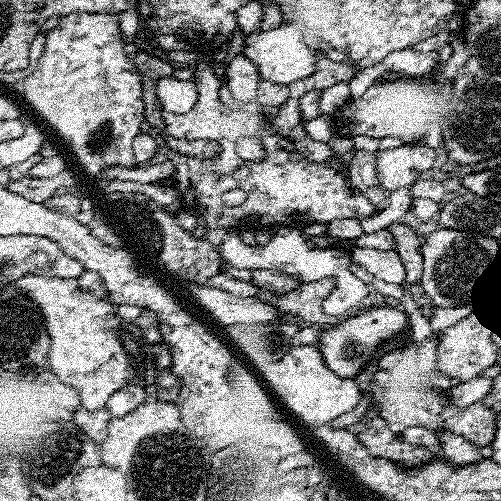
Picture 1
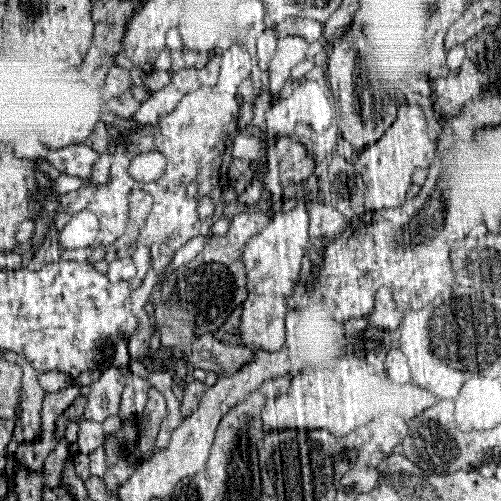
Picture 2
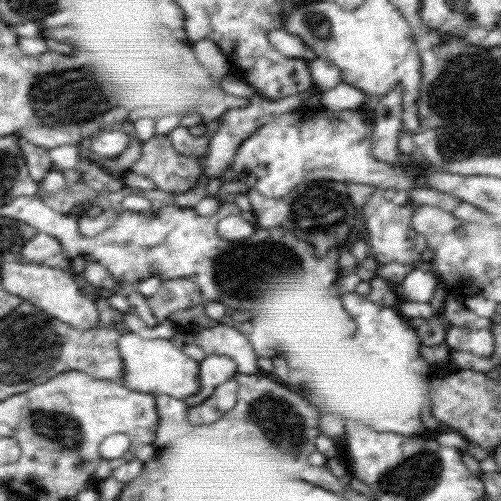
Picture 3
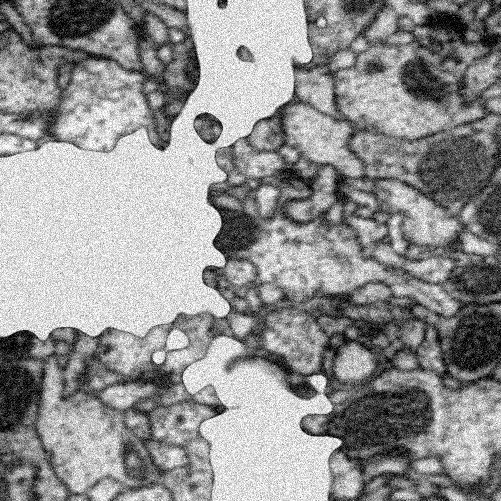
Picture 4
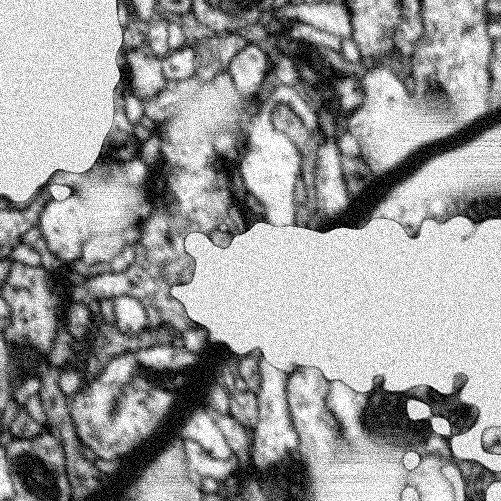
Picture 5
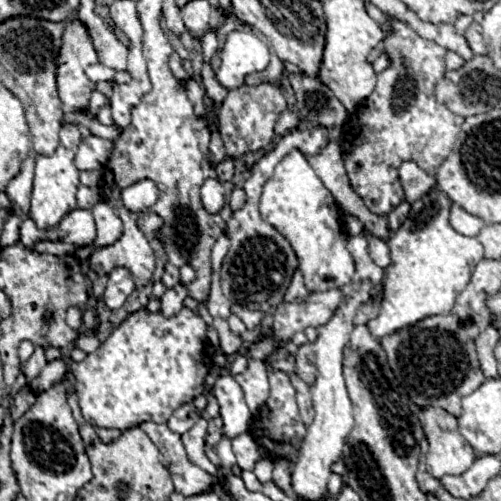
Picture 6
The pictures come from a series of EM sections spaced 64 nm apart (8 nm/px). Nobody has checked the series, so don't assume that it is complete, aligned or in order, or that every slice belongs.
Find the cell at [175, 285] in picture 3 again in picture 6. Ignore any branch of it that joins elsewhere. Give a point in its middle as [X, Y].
[95, 152]

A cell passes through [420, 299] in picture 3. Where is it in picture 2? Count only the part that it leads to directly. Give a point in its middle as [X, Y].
[106, 401]

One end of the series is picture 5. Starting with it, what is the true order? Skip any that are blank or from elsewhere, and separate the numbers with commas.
5, 1, 2, 6, 4, 3

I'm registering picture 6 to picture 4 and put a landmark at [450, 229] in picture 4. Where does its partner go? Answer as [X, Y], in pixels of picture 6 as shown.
[84, 20]

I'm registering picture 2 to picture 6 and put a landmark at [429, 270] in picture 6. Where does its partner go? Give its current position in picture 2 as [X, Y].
[345, 389]

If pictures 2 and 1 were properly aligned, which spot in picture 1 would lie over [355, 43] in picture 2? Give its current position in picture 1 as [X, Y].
[409, 330]

